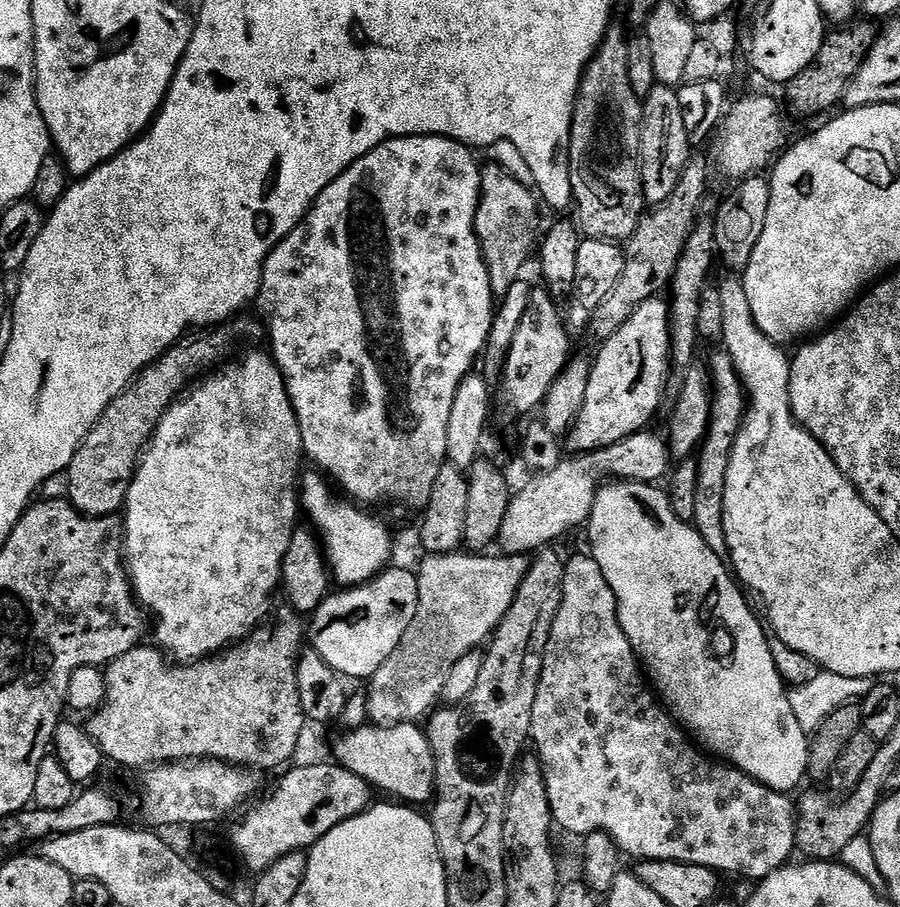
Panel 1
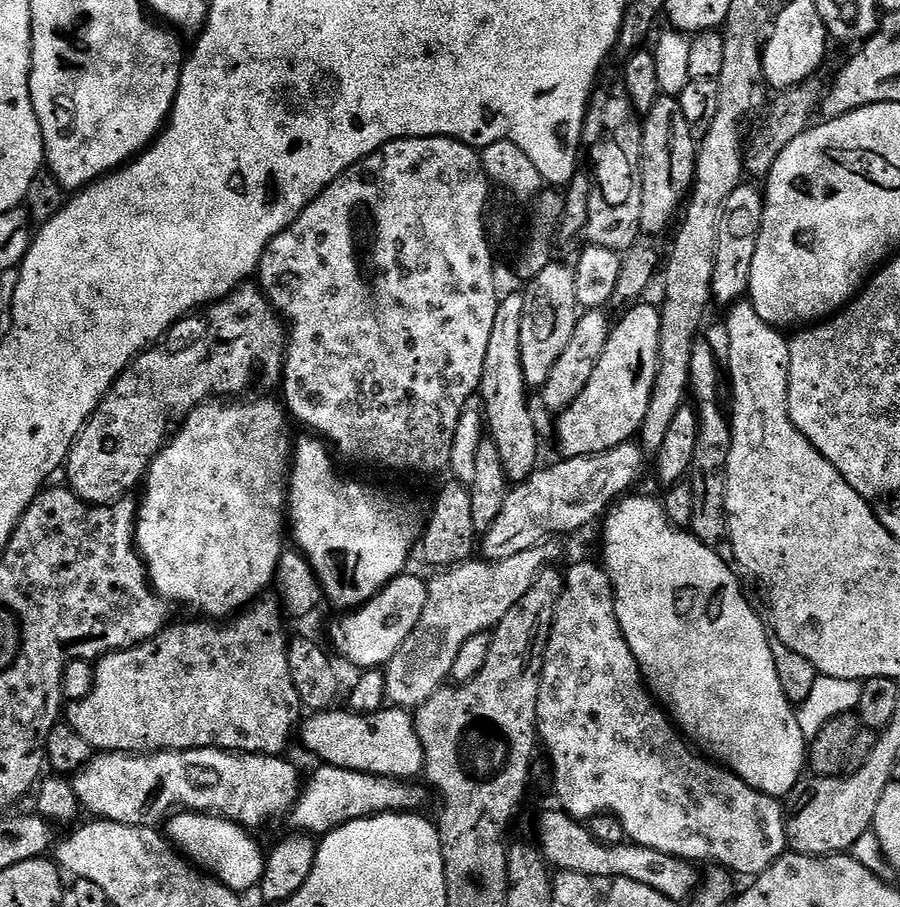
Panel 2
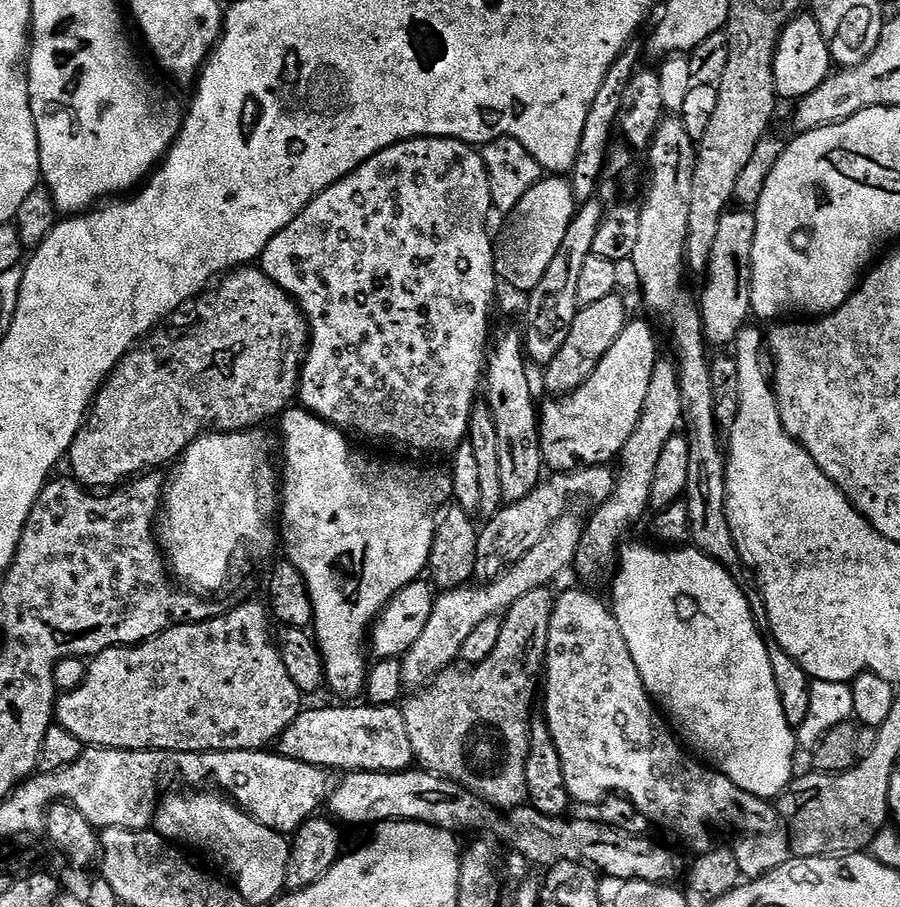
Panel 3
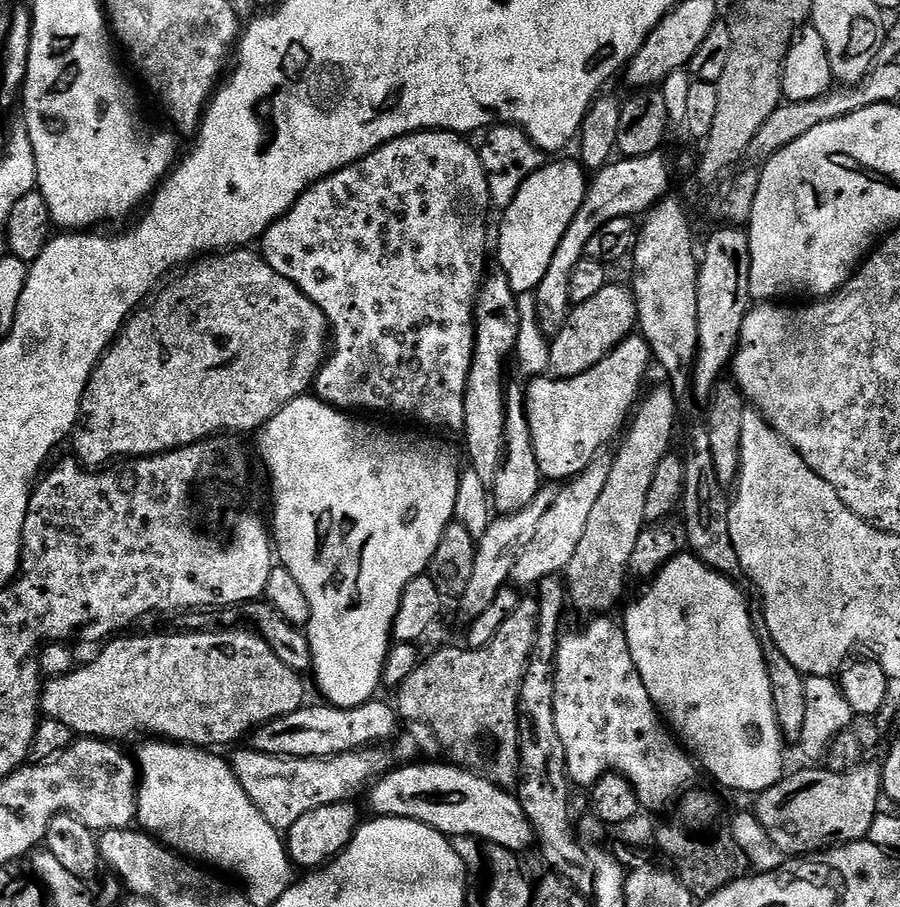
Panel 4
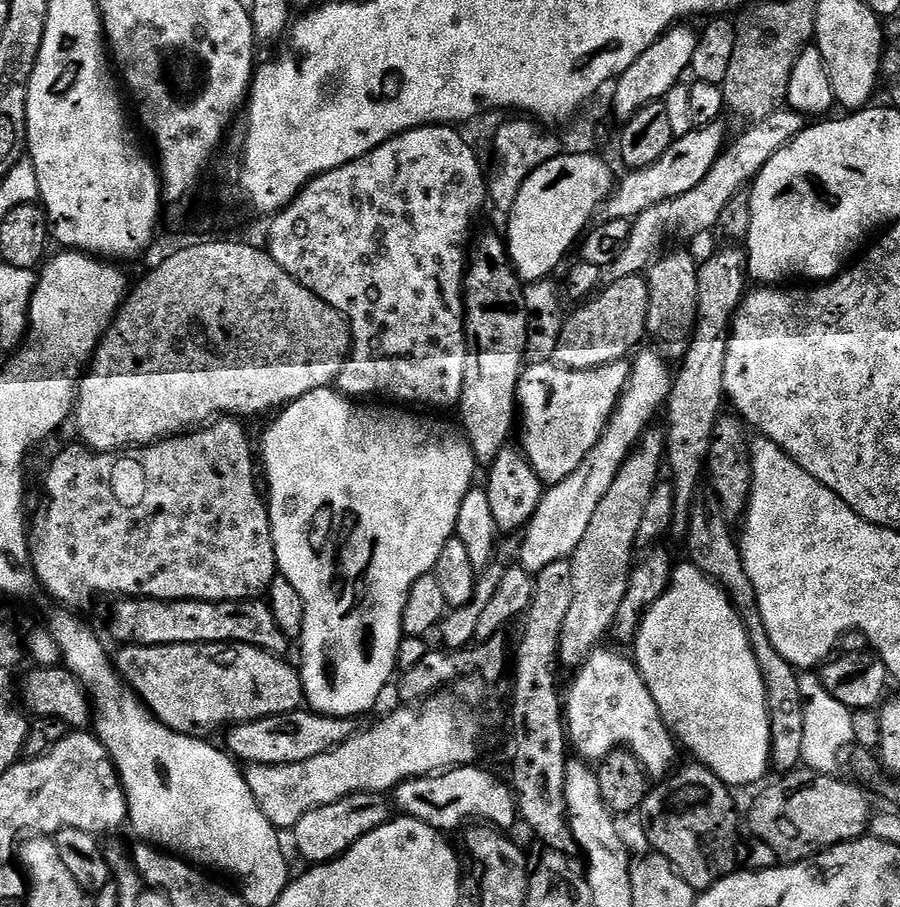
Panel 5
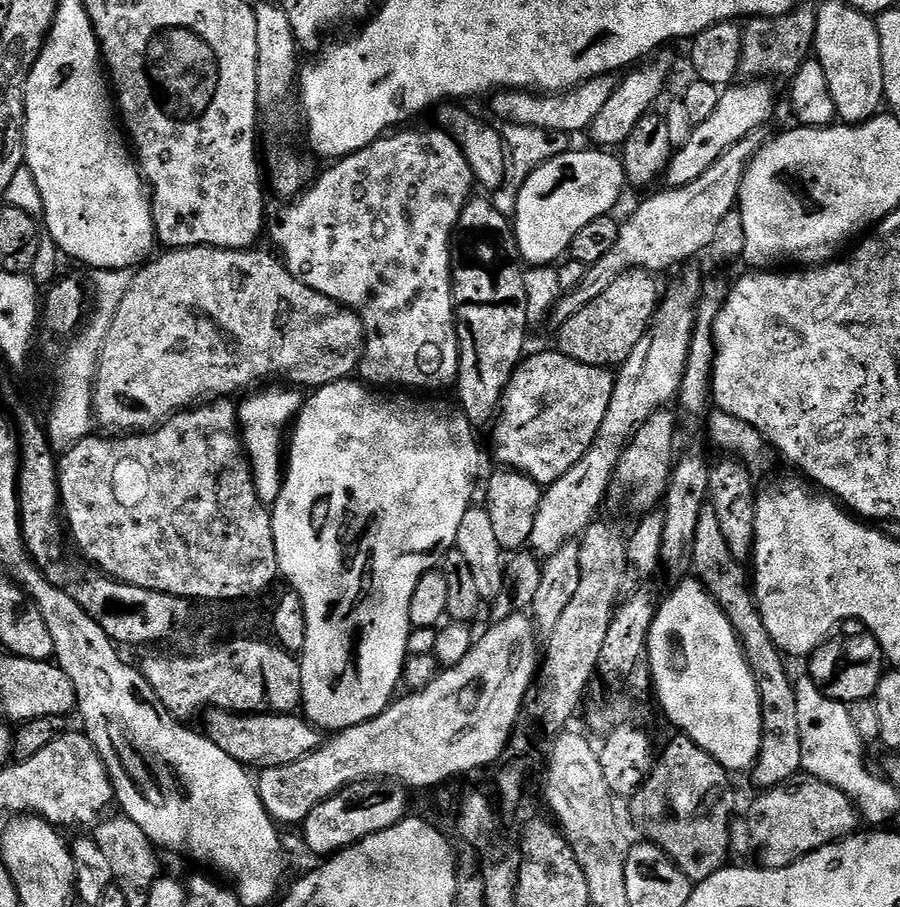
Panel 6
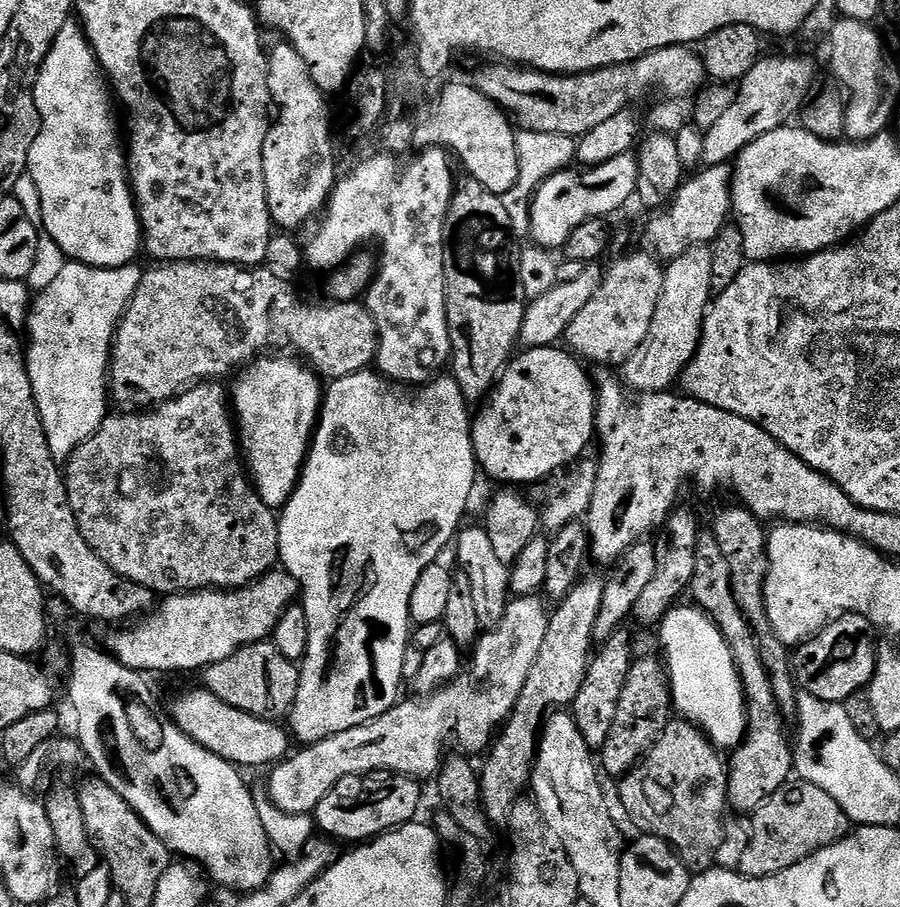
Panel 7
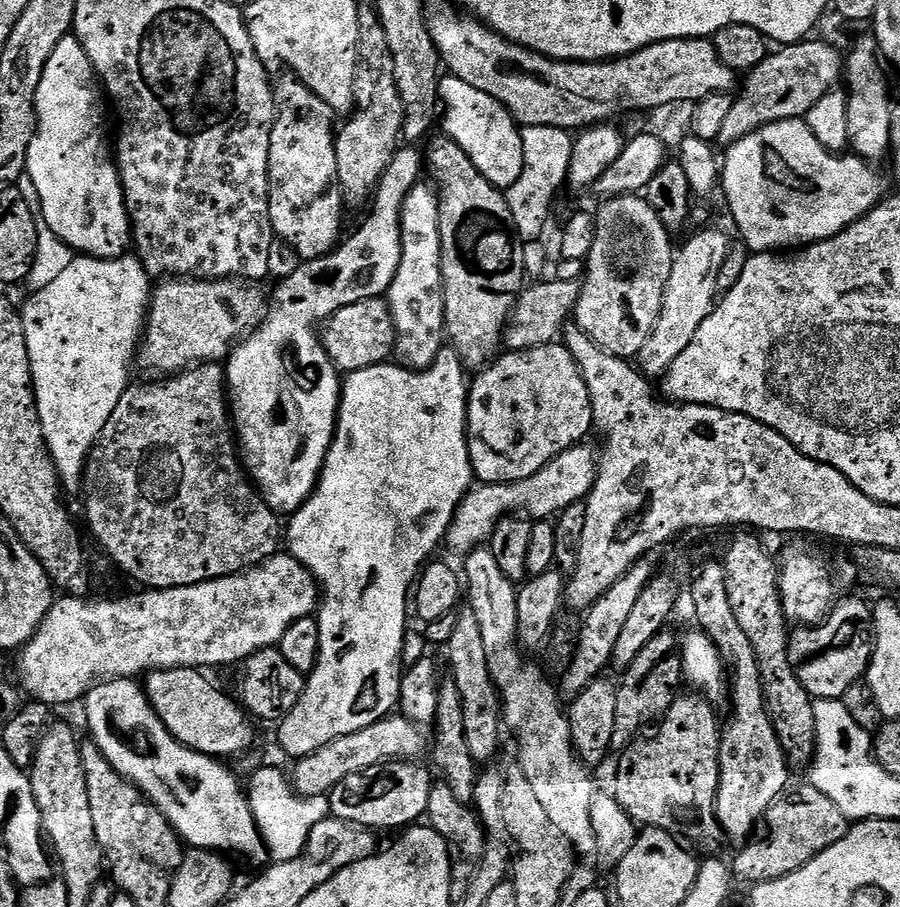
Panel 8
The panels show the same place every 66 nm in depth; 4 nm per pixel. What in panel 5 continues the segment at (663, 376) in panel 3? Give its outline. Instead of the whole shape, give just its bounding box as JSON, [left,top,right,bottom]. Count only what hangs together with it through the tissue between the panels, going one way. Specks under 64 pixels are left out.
[559,426,666,666]

